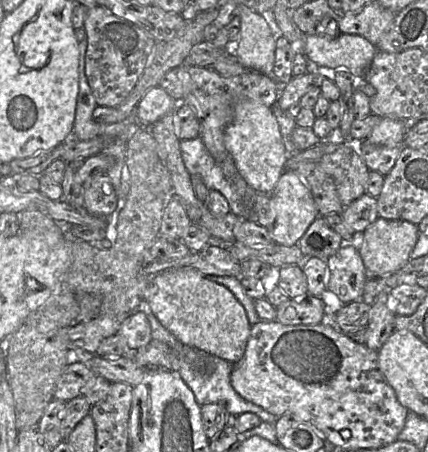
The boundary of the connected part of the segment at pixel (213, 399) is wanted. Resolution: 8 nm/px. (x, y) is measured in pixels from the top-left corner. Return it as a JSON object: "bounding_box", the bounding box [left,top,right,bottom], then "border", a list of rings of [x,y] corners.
{"bounding_box":[177,359,278,424],"border":[[[216,359],[216,368],[211,374],[201,374],[192,370],[187,364],[177,371],[186,385],[194,393],[197,403],[216,403],[222,405],[228,414],[238,416],[250,412],[256,414],[262,421],[274,424],[278,417],[260,406],[242,398],[230,382],[233,363]]]}

